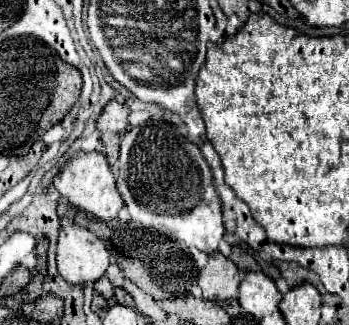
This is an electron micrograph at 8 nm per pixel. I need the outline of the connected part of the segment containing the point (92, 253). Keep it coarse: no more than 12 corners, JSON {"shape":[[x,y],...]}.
{"shape":[[61,227],[57,269],[67,283],[95,283],[109,251],[91,231]]}

